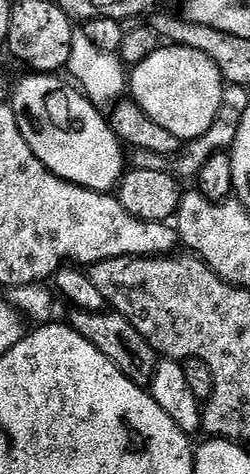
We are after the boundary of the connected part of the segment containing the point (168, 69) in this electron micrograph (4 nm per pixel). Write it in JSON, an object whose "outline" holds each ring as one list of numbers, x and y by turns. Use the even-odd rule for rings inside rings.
{"outline":[[160,46,153,54,149,54,149,58,145,58,145,62,134,65,129,72,130,99,141,111,149,114,157,126,165,126,165,130,169,130,169,134,176,136,180,142,197,139,213,126,221,107,224,87,225,81,213,58,207,57,201,50,180,46]]}

